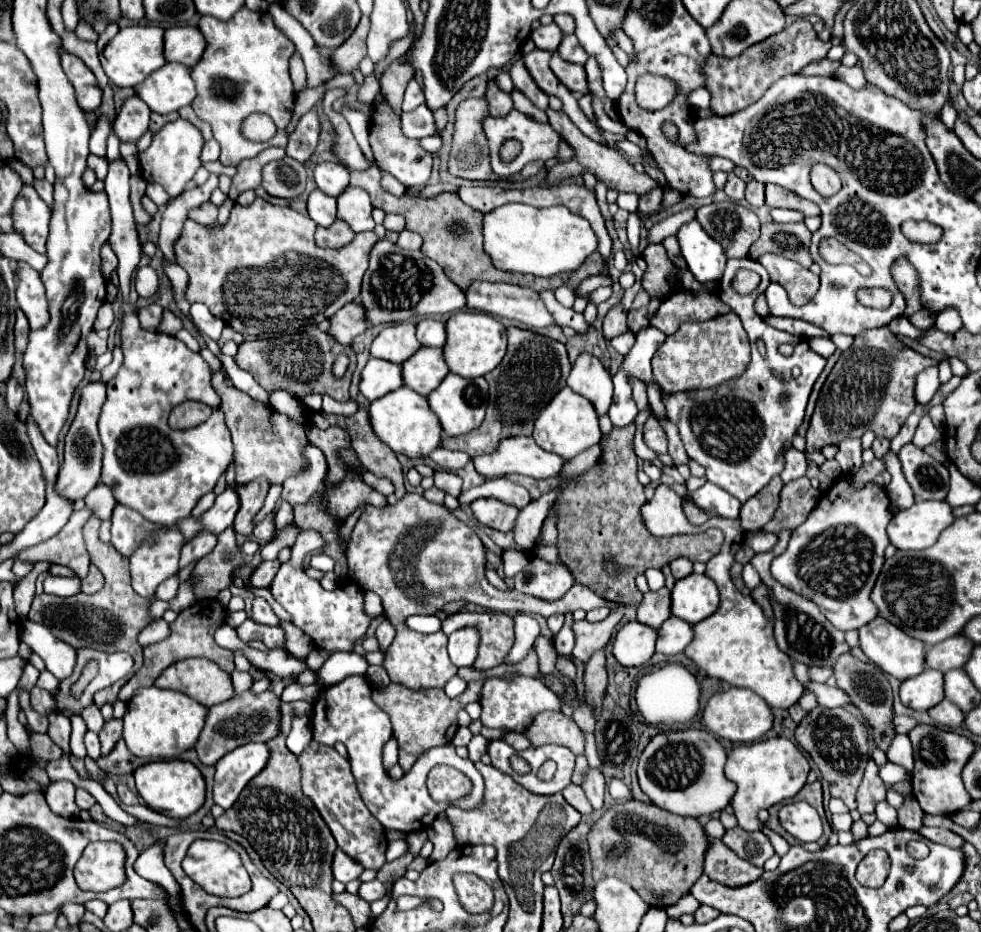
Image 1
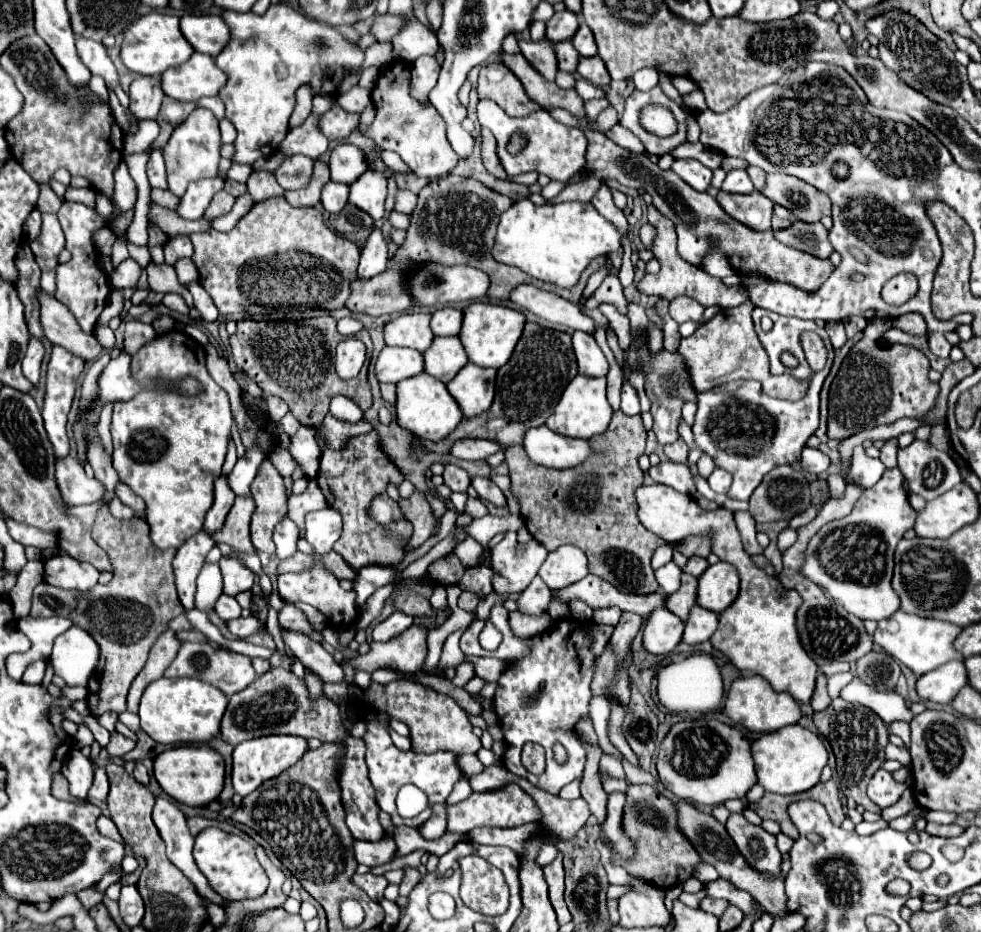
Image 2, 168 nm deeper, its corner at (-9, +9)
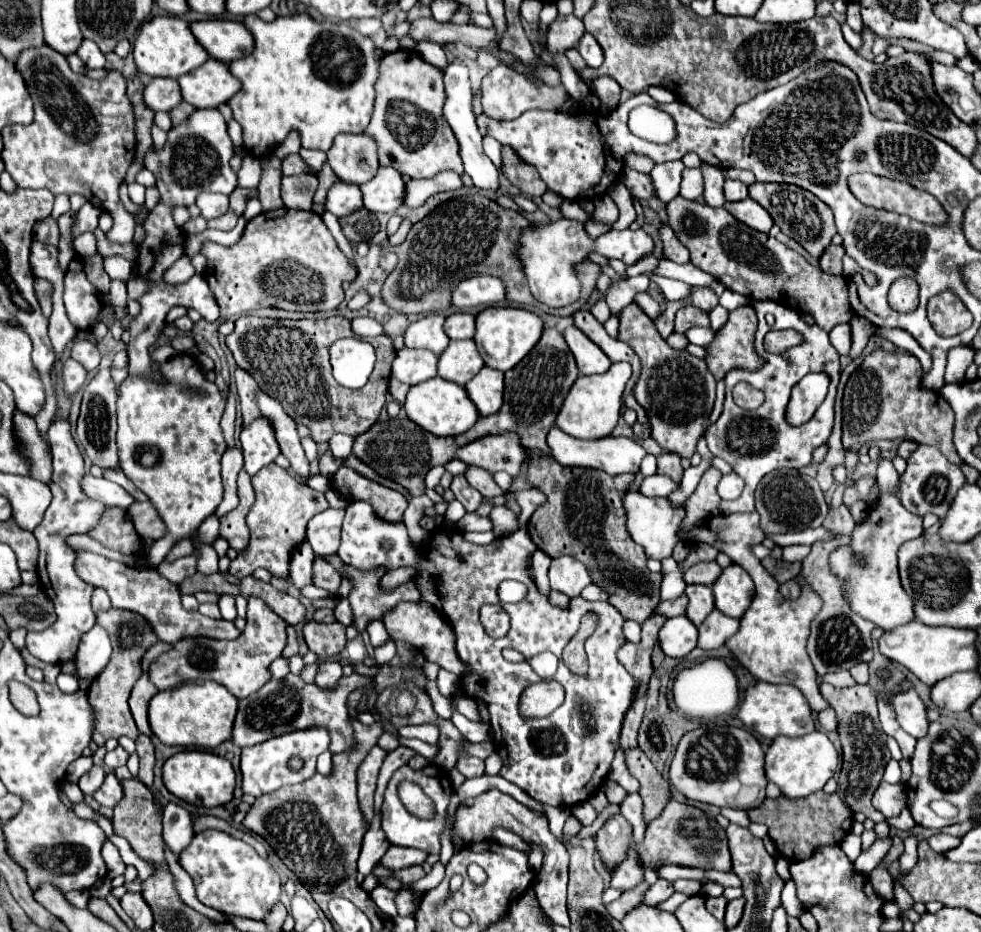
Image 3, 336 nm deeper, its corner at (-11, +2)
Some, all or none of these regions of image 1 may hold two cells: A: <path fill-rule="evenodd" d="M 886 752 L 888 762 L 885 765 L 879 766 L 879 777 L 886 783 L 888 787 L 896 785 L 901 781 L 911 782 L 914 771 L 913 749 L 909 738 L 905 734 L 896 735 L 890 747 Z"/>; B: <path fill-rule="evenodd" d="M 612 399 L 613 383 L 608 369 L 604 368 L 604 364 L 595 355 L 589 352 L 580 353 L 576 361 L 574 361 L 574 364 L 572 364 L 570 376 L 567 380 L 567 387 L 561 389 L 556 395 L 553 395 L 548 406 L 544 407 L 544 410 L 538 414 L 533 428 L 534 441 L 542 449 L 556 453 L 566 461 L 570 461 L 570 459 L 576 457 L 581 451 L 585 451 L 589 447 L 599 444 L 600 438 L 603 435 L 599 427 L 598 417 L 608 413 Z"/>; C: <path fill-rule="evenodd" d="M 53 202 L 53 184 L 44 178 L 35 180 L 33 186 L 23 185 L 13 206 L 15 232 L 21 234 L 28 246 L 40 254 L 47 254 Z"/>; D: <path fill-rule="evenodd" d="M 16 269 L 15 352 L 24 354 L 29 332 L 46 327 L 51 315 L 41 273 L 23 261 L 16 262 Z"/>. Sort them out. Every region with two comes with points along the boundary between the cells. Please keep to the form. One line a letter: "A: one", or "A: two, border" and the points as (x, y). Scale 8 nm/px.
A: two, border (888, 761), (895, 762), (903, 768), (906, 773), (905, 780)
B: two, border (567, 387), (569, 386), (581, 394), (599, 415)
C: two, border (33, 185), (37, 194), (49, 206), (50, 210)
D: two, border (18, 306), (25, 314), (28, 327), (31, 330)

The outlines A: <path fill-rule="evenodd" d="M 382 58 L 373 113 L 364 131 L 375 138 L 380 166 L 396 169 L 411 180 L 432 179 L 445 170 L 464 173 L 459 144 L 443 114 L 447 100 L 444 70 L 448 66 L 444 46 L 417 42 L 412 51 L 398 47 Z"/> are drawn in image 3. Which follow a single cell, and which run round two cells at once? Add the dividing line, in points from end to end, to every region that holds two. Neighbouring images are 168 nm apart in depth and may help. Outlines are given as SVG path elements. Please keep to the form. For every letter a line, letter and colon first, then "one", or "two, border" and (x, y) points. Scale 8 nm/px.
A: two, border (413, 50), (425, 60), (443, 70)

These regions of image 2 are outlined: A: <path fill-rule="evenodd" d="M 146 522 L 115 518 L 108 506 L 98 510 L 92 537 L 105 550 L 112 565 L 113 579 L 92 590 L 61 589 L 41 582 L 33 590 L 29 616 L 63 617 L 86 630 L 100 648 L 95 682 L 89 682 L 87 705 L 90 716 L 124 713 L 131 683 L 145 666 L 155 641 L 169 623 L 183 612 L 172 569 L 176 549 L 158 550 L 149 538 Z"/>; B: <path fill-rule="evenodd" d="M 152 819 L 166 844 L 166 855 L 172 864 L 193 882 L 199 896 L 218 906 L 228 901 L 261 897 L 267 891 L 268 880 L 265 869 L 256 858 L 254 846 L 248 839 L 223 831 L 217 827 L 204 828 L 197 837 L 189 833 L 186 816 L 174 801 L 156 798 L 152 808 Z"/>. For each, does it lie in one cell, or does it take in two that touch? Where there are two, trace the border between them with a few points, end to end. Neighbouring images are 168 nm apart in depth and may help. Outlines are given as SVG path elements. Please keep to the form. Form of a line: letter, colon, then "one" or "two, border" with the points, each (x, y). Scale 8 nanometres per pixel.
A: one
B: two, border (194, 837), (191, 854), (197, 869), (206, 878), (208, 884), (226, 902)

